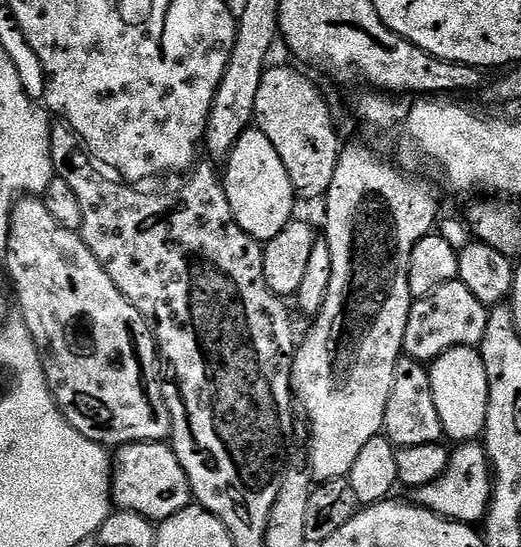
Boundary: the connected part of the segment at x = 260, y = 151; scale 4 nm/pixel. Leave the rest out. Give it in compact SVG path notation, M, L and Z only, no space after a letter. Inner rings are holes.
M250 129L239 137L239 141L235 141L235 149L223 167L223 182L235 221L239 221L251 237L268 241L294 222L293 206L298 206L299 200L293 192L291 177L287 177L287 169L279 153L275 153L275 145L271 145L261 131Z

